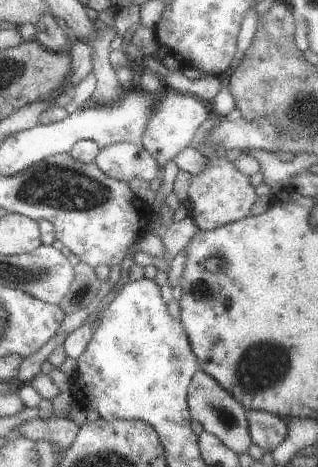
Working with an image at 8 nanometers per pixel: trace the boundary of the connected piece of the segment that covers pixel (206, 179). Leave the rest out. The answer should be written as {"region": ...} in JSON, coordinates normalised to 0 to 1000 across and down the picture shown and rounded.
{"region":[[[711,338],[654,340],[635,368],[604,375],[588,398],[594,460],[619,488],[645,495],[774,465],[805,424],[799,400],[786,396],[786,379],[748,368]]]}

